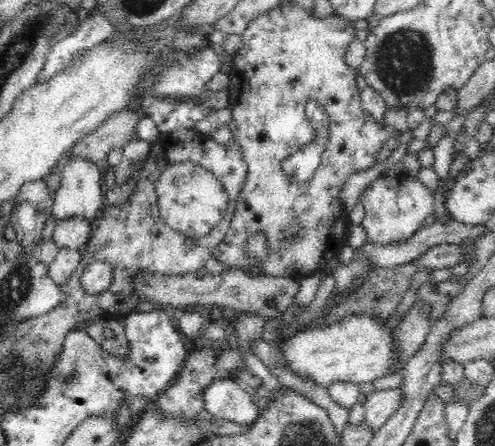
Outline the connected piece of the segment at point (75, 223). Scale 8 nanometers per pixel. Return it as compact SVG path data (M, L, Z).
M66 218L57 221L53 240L58 248L82 249L92 234L91 221L85 218Z

